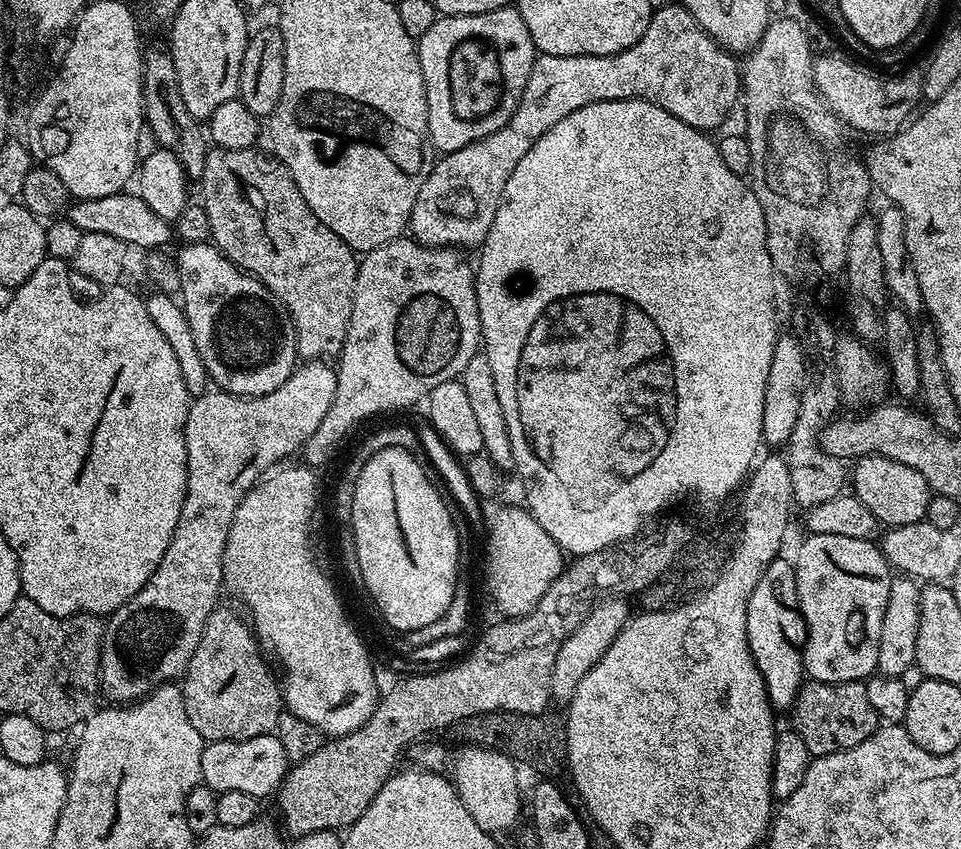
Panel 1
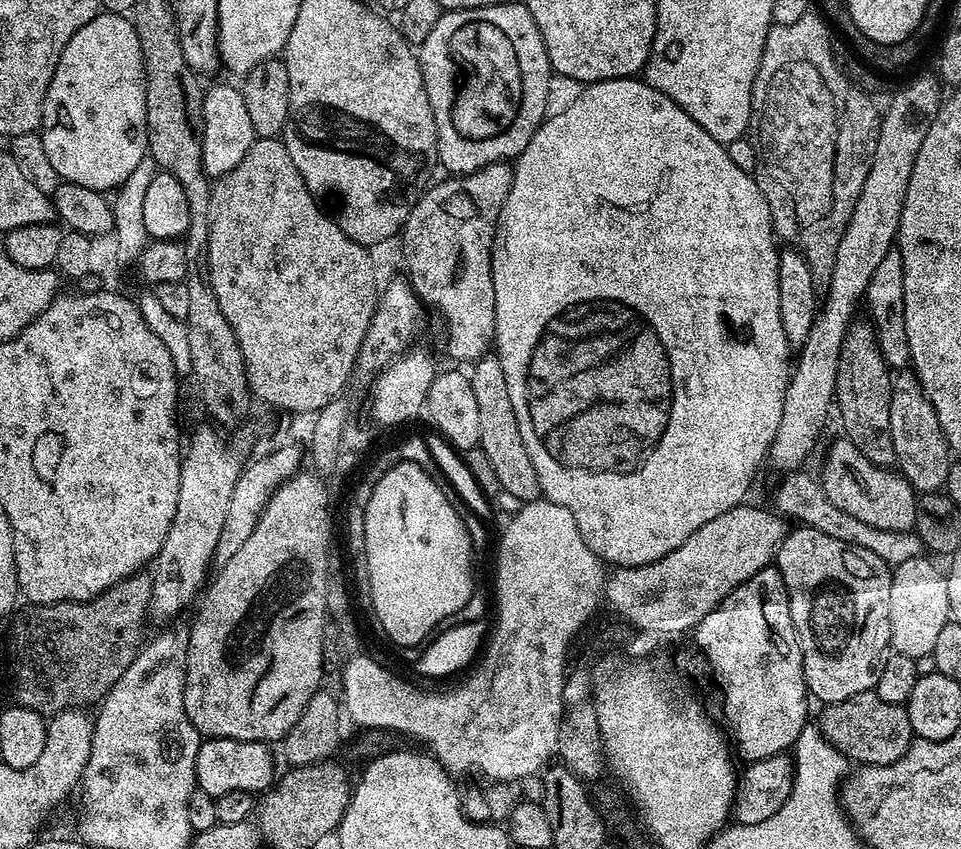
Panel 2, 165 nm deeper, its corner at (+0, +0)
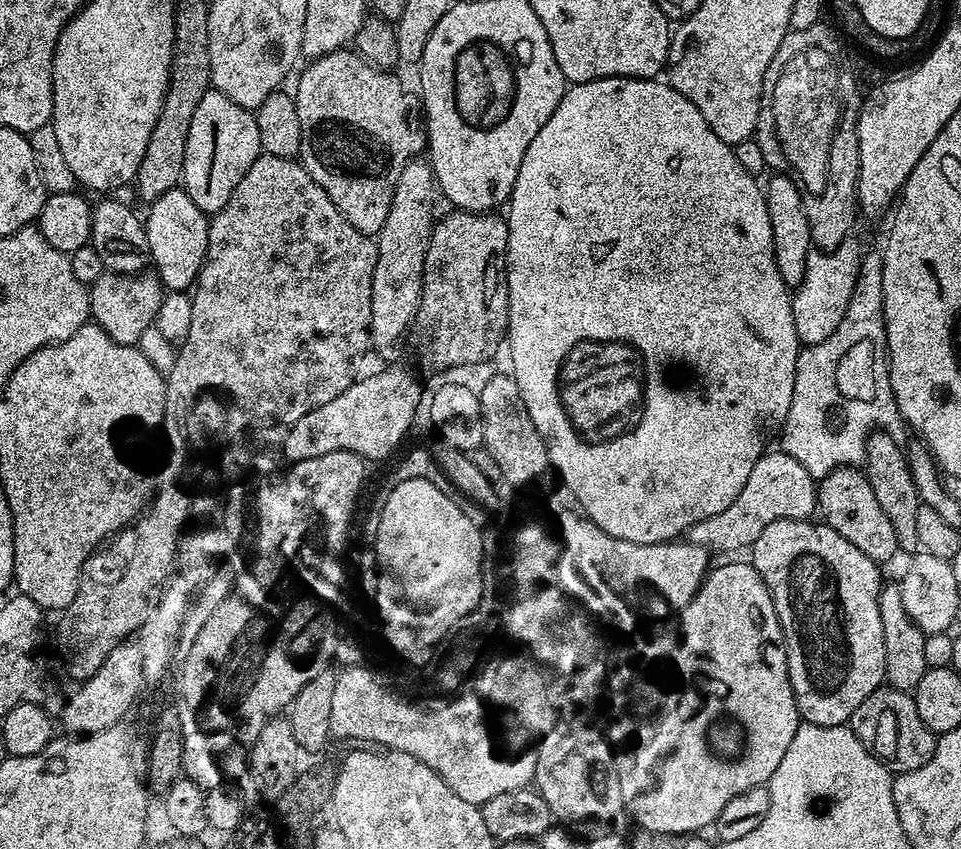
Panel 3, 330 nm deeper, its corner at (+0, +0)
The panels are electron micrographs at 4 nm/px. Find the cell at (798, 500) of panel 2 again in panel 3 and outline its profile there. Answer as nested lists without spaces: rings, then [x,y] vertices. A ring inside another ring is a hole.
[[[782,450],[765,451],[758,462],[754,462],[754,470],[750,470],[750,478],[746,478],[746,486],[742,486],[742,494],[722,510],[722,514],[714,514],[714,518],[706,518],[698,522],[686,533],[687,543],[697,544],[716,552],[736,552],[739,548],[747,549],[775,520],[807,520],[818,512],[818,484],[798,462]]]

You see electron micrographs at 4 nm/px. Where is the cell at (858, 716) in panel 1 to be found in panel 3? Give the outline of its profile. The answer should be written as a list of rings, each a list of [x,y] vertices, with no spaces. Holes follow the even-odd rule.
[[[881,686],[858,710],[854,710],[850,721],[852,732],[866,746],[876,760],[881,760],[889,772],[899,774],[918,770],[918,766],[926,766],[936,749],[937,733],[928,729],[926,722],[918,715],[915,695],[903,692],[891,686]]]

